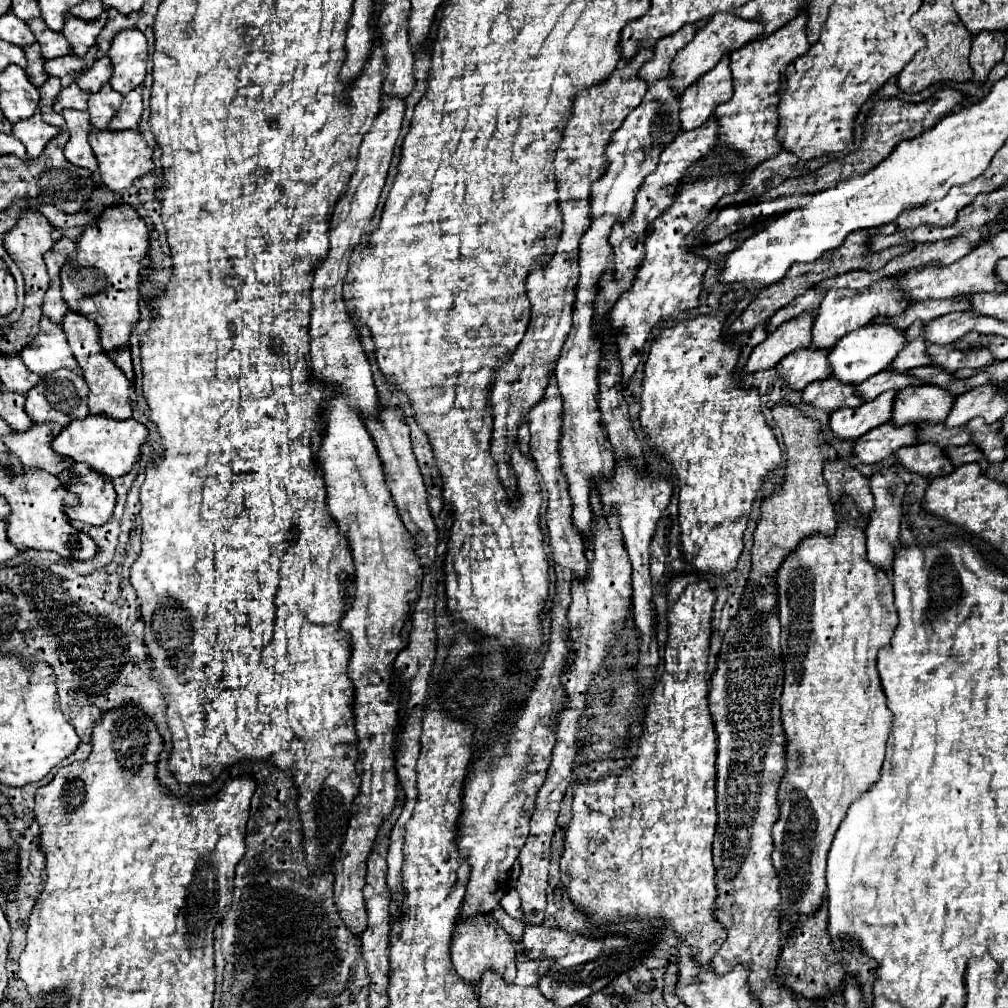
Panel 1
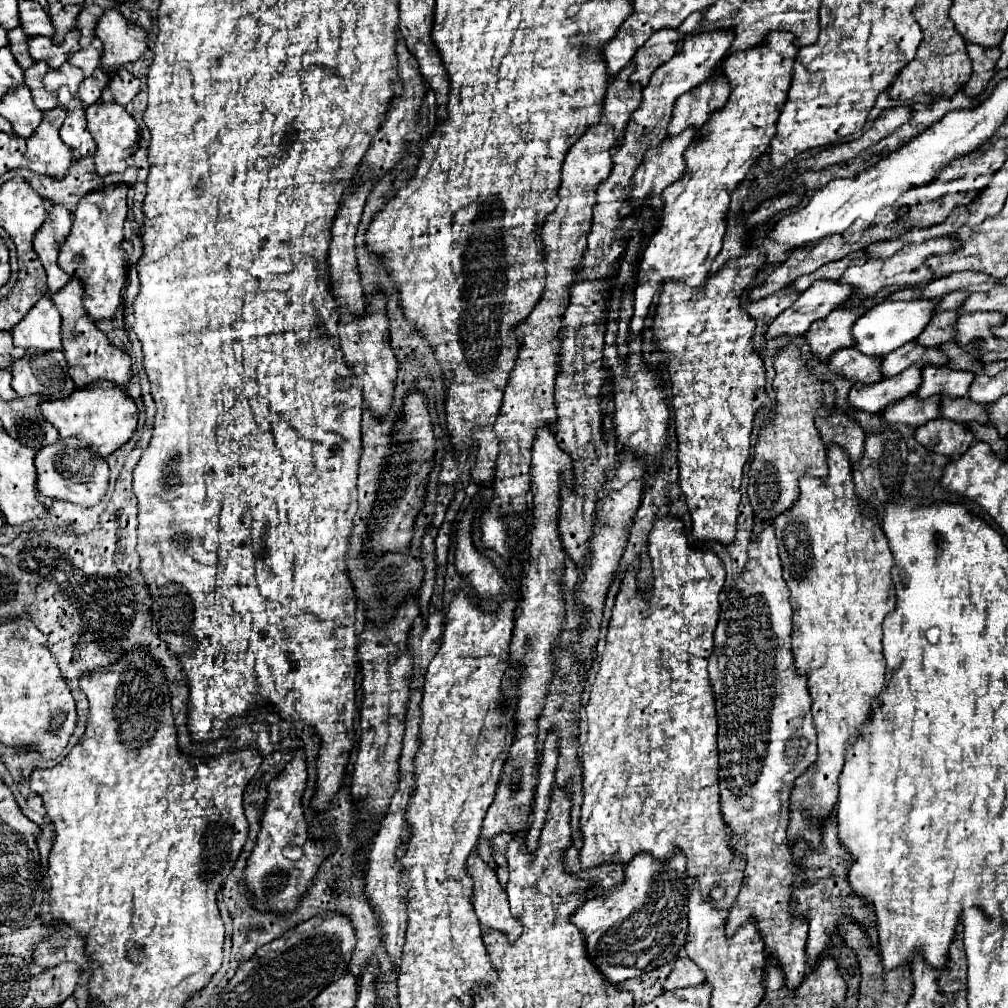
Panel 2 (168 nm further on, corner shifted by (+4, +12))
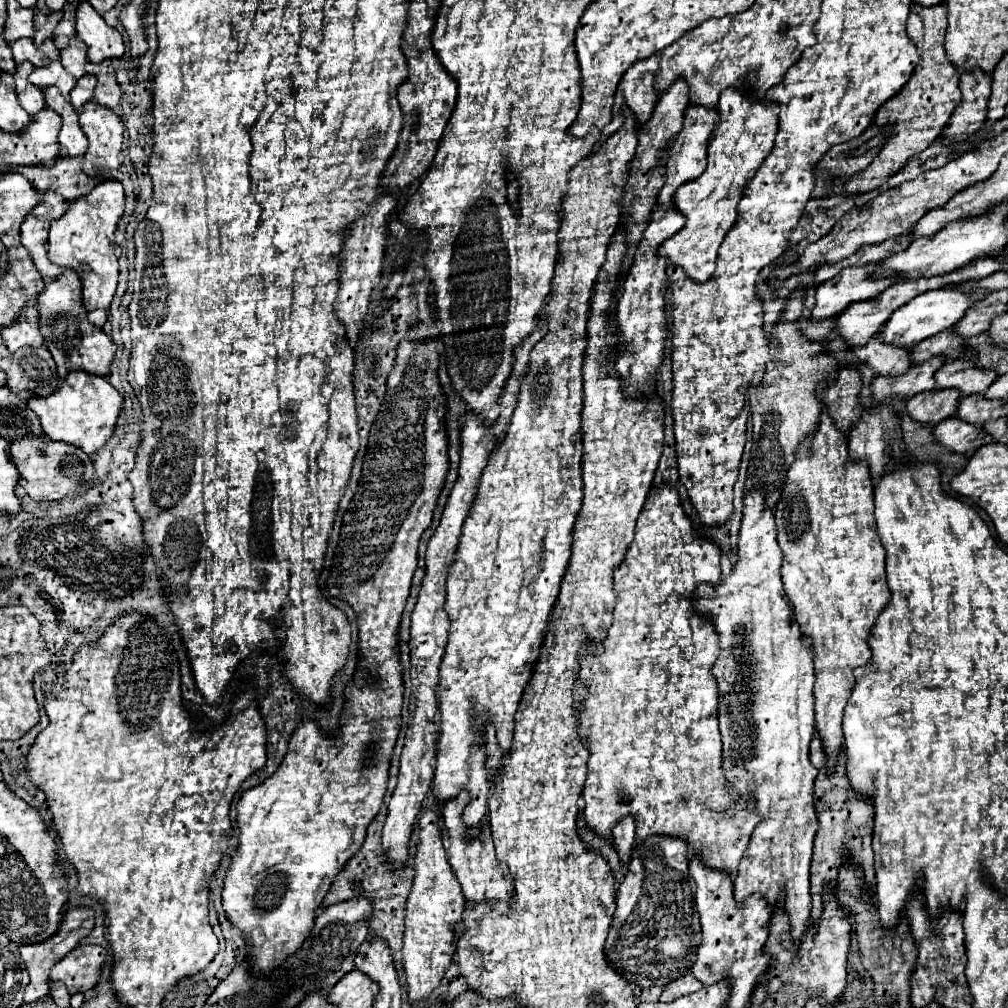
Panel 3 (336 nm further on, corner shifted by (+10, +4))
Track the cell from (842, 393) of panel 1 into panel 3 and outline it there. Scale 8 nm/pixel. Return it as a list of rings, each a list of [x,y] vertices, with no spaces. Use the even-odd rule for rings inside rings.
[[[872,338],[866,346],[866,366],[872,368],[876,374],[902,374],[910,370],[910,352],[912,348],[902,348],[902,346],[888,346],[888,342],[882,342],[880,338]]]

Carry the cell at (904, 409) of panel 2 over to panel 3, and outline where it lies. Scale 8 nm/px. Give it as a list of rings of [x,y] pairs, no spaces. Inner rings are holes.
[[[956,388],[926,390],[922,394],[912,396],[906,402],[906,408],[914,420],[938,424],[944,418],[950,418],[956,414],[958,402],[960,402],[960,390]]]

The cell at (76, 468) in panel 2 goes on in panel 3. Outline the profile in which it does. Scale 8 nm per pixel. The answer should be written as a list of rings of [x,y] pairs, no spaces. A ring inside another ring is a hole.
[[[24,436],[20,440],[14,440],[10,444],[12,460],[20,474],[20,486],[28,492],[28,496],[36,502],[48,502],[48,500],[60,500],[68,494],[72,494],[78,486],[94,478],[94,464],[90,462],[88,454],[78,450],[76,446],[70,446],[66,442],[54,442],[46,436]]]

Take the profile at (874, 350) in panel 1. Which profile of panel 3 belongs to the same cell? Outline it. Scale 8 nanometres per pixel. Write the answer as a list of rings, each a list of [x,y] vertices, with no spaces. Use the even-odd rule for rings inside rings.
[[[940,288],[940,290],[932,290],[932,292],[926,292],[926,294],[920,294],[912,302],[908,302],[906,306],[898,308],[892,314],[888,324],[882,328],[880,336],[888,344],[912,348],[918,342],[922,342],[922,340],[926,340],[926,338],[930,338],[930,336],[934,336],[934,334],[938,334],[942,330],[948,330],[954,324],[958,324],[966,316],[968,308],[972,308],[978,300],[984,300],[990,292],[992,290],[974,290],[974,294],[964,294],[958,288]]]

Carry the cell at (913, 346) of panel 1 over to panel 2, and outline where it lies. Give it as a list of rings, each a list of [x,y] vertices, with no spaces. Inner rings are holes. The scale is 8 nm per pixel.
[[[952,292],[946,294],[936,302],[936,308],[932,312],[932,318],[928,326],[922,330],[922,334],[916,338],[918,344],[924,346],[940,346],[952,338],[952,322],[956,322],[956,302],[962,302],[966,292]]]

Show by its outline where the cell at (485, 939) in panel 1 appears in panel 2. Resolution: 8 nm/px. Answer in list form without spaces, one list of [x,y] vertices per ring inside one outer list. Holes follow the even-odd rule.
[[[472,852],[466,862],[466,874],[474,880],[470,902],[480,920],[480,926],[504,932],[506,938],[514,944],[522,934],[522,926],[510,914],[508,898],[496,878],[496,872],[484,866],[484,862],[476,858],[476,852]]]

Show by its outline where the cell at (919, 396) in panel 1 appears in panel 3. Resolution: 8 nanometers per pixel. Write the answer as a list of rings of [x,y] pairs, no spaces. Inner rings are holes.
[[[952,360],[936,374],[938,388],[958,388],[964,396],[984,392],[1000,374],[994,370],[980,370],[974,360]]]

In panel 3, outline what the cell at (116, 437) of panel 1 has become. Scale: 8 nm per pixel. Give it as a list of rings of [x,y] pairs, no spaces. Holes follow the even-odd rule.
[[[70,370],[70,376],[66,376],[66,380],[50,396],[30,398],[28,406],[40,418],[42,430],[50,440],[60,440],[78,446],[86,454],[92,454],[110,438],[122,410],[122,402],[122,396],[106,378],[84,374],[84,370]]]

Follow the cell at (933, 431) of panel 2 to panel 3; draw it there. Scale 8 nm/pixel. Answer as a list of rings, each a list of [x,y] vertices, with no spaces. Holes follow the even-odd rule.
[[[956,416],[942,420],[934,428],[934,434],[946,448],[960,454],[966,454],[966,452],[974,454],[980,446],[992,442],[992,436],[982,426],[972,426],[968,422],[962,422]]]

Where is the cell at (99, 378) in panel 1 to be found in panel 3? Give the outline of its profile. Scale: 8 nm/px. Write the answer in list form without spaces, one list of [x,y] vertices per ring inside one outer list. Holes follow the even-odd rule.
[[[66,268],[60,276],[50,280],[40,292],[36,308],[40,314],[40,332],[46,340],[52,358],[56,360],[60,378],[66,378],[70,370],[84,370],[98,376],[106,376],[110,372],[116,344],[98,326],[88,322],[86,308],[82,306],[80,278],[78,274],[74,274],[74,270]]]

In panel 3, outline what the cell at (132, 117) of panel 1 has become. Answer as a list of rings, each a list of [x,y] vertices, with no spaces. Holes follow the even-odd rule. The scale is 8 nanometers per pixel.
[[[106,60],[100,64],[88,62],[88,72],[96,74],[98,78],[98,84],[94,88],[94,100],[106,108],[114,108],[120,102],[122,90],[116,82],[116,70],[112,66],[112,60]]]

